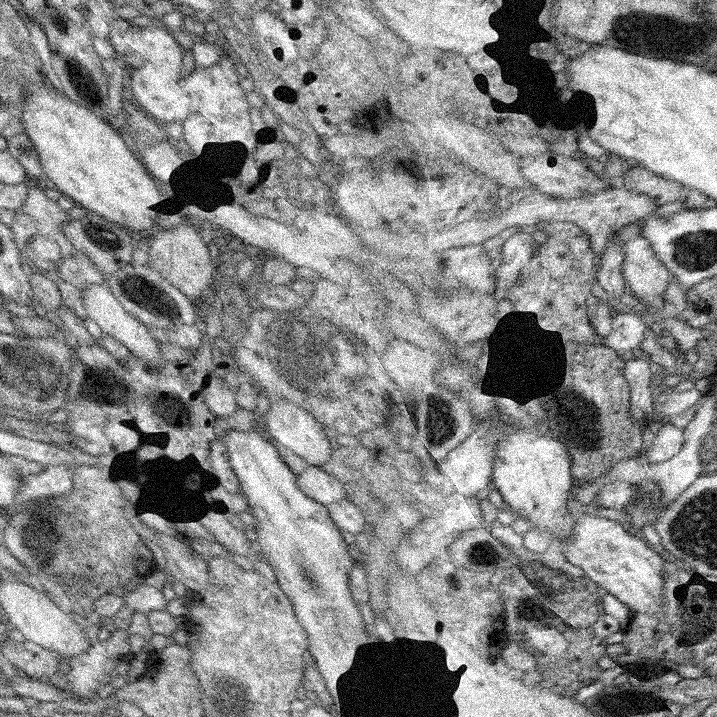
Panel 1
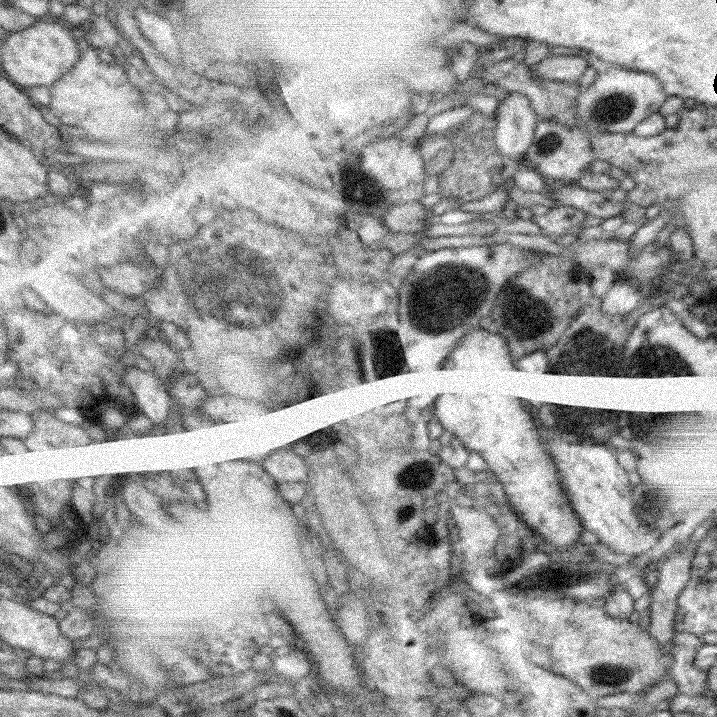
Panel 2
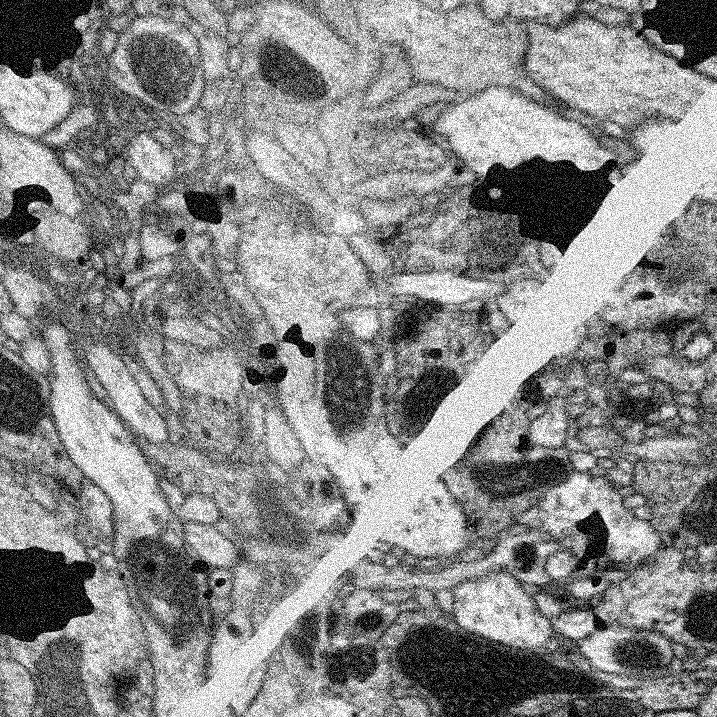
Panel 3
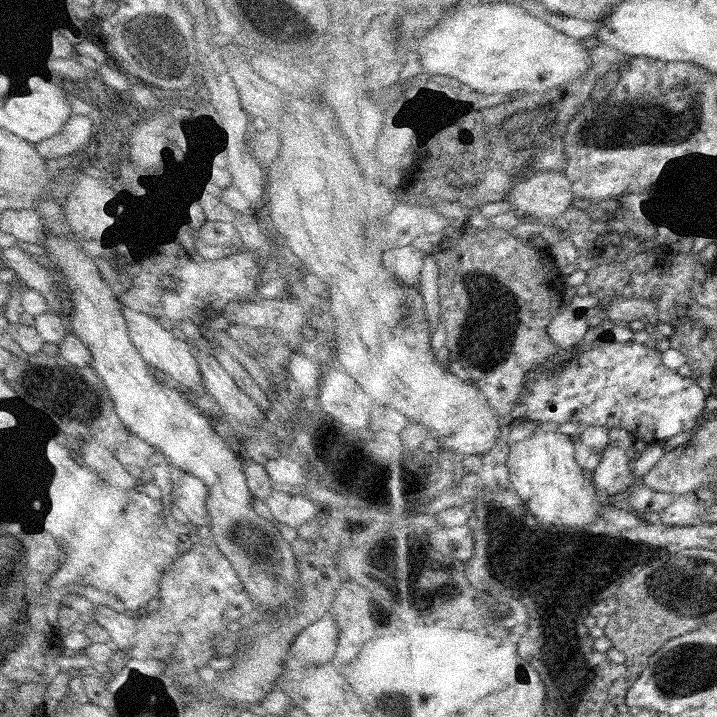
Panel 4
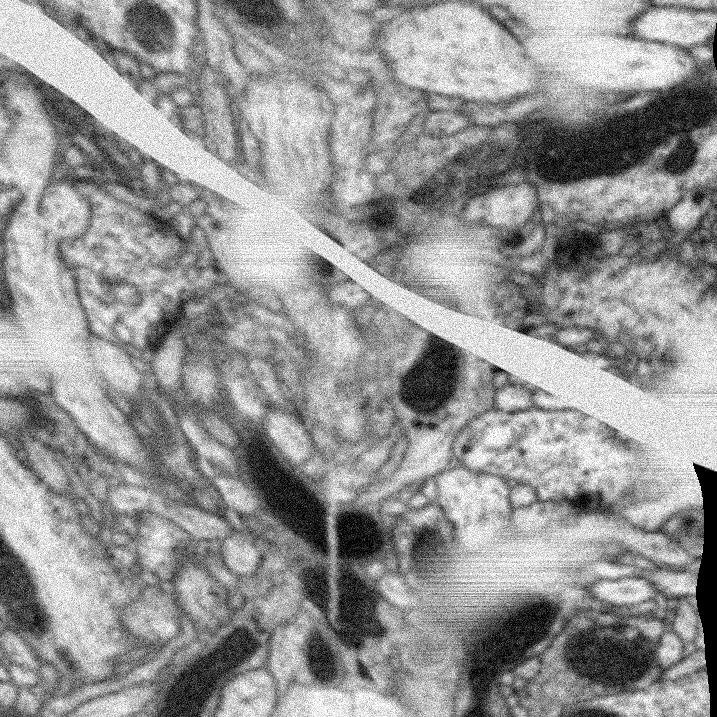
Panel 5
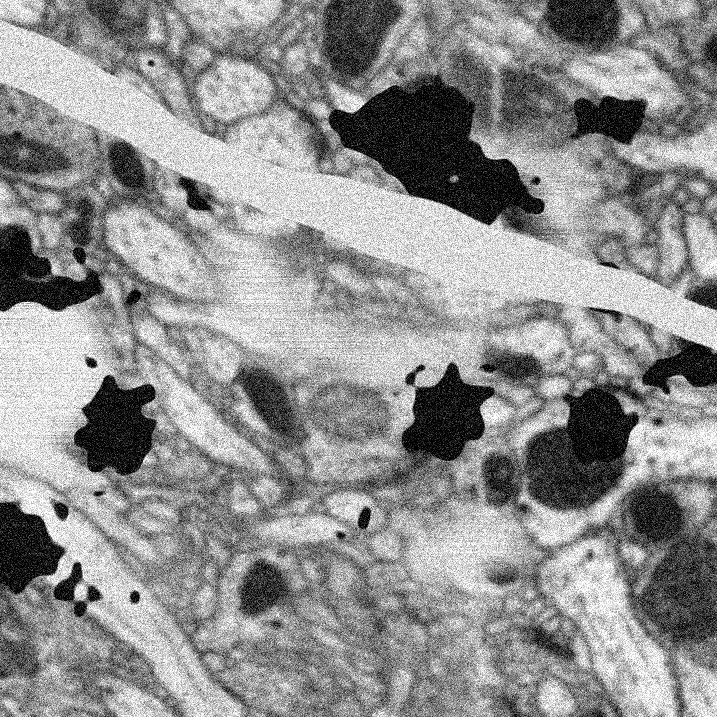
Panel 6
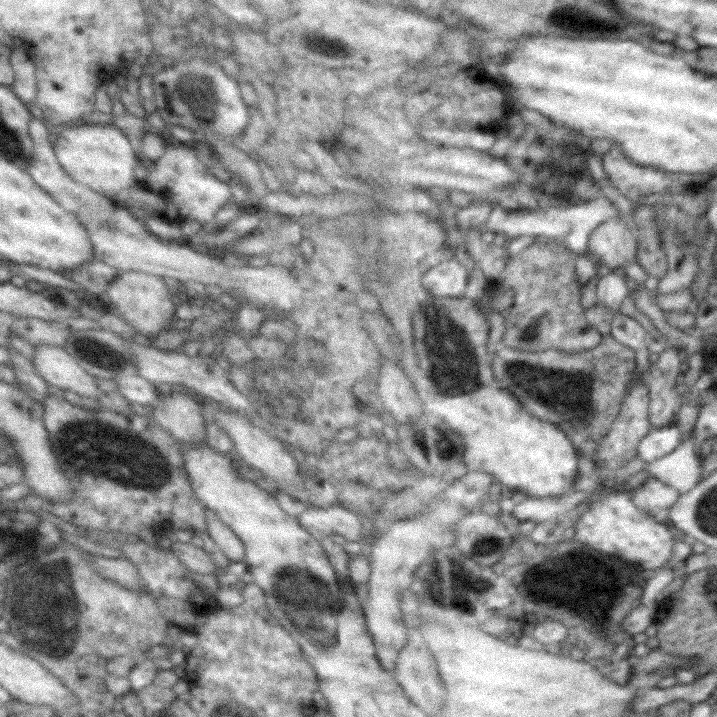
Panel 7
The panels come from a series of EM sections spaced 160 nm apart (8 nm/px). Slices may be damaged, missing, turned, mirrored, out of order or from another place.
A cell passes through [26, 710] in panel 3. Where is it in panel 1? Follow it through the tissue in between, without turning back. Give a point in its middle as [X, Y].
[169, 693]

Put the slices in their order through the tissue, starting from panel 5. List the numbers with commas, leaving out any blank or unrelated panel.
5, 4, 3, 7, 1, 2, 6

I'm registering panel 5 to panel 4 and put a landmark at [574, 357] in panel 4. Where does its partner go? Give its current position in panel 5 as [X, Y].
[519, 416]

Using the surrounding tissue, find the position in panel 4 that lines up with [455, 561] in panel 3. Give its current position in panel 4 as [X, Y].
[514, 462]

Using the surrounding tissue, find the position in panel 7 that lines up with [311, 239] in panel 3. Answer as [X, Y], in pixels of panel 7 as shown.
[386, 209]

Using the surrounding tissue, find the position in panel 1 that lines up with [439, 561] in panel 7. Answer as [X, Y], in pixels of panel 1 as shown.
[437, 569]

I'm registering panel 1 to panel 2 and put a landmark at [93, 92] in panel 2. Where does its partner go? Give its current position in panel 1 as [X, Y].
[209, 103]

